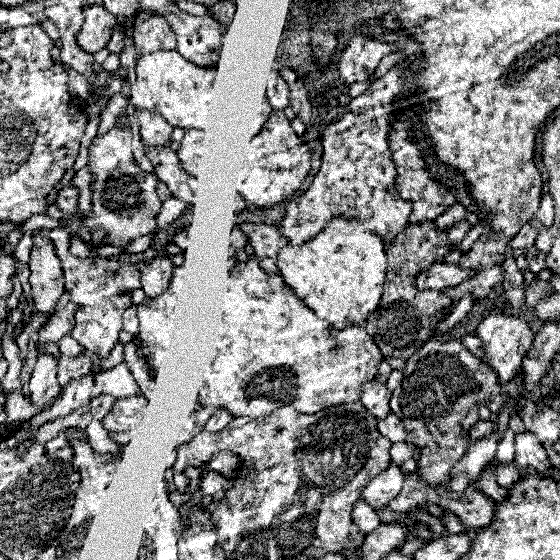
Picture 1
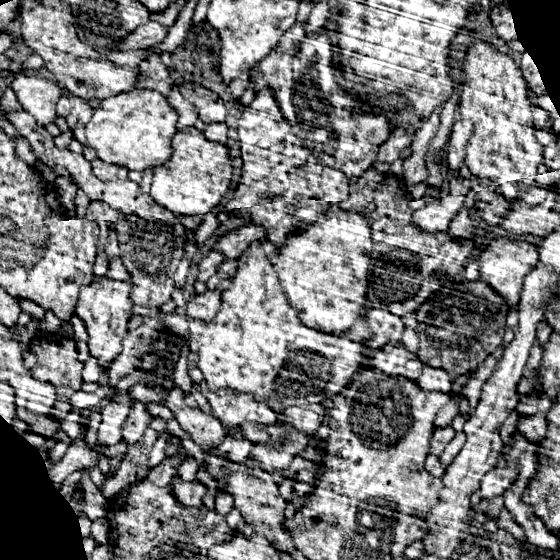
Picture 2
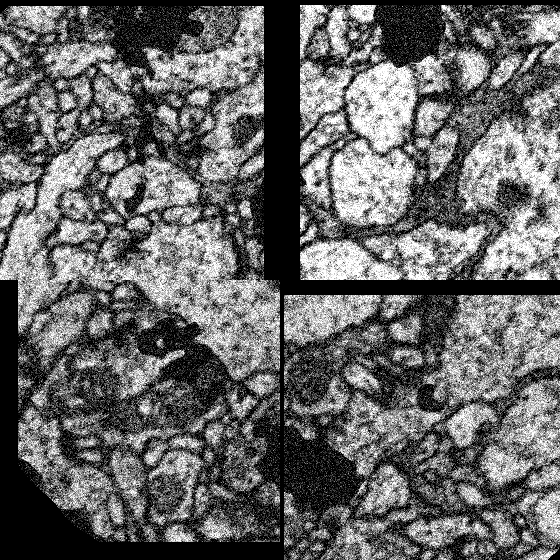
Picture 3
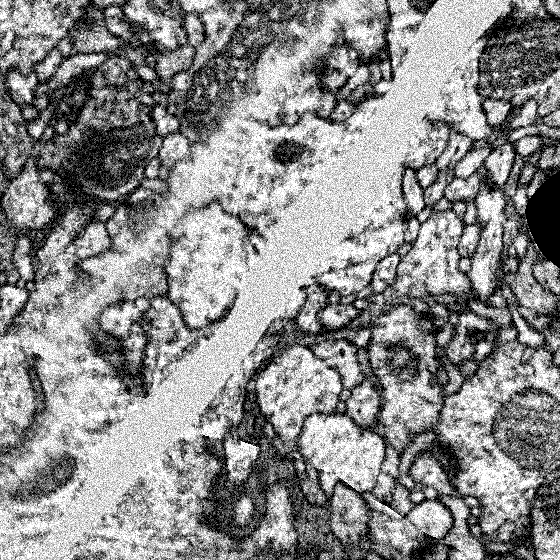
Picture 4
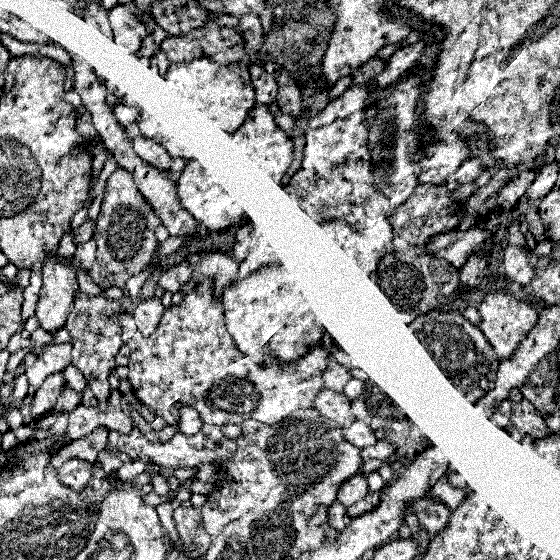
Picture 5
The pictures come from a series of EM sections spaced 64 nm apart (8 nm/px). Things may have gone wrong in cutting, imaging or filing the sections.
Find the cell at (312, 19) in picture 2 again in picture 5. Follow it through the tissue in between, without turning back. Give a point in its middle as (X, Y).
(335, 183)

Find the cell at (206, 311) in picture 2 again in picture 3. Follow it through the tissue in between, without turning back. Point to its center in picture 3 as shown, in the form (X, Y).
(187, 215)

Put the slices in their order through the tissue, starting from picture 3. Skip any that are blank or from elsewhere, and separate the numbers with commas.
3, 4, 1, 5, 2

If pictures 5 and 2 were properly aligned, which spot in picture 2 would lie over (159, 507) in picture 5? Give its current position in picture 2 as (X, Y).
(264, 527)

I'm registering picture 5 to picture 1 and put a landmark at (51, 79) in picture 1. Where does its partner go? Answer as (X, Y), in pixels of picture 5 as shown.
(56, 113)

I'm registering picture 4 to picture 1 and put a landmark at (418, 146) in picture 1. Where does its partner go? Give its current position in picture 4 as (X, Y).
(118, 379)

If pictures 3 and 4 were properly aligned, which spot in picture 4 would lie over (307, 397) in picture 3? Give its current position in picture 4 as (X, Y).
(143, 210)

